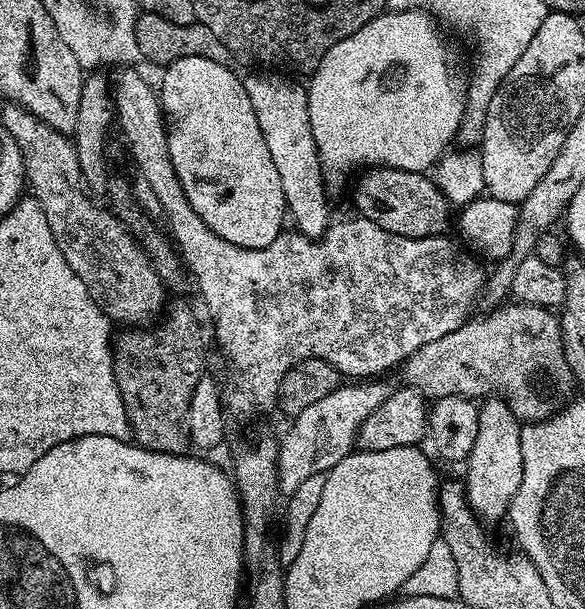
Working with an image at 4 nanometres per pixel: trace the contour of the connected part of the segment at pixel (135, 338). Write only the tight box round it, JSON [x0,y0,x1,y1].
[111,302,207,454]

